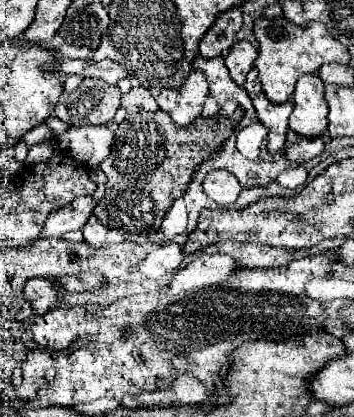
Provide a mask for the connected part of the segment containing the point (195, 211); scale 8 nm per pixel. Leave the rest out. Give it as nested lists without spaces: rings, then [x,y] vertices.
[[[193,180],[189,184],[183,199],[186,203],[188,215],[187,234],[196,228],[200,212],[203,209],[218,208],[218,205],[209,199],[202,191],[201,184],[193,184]]]

